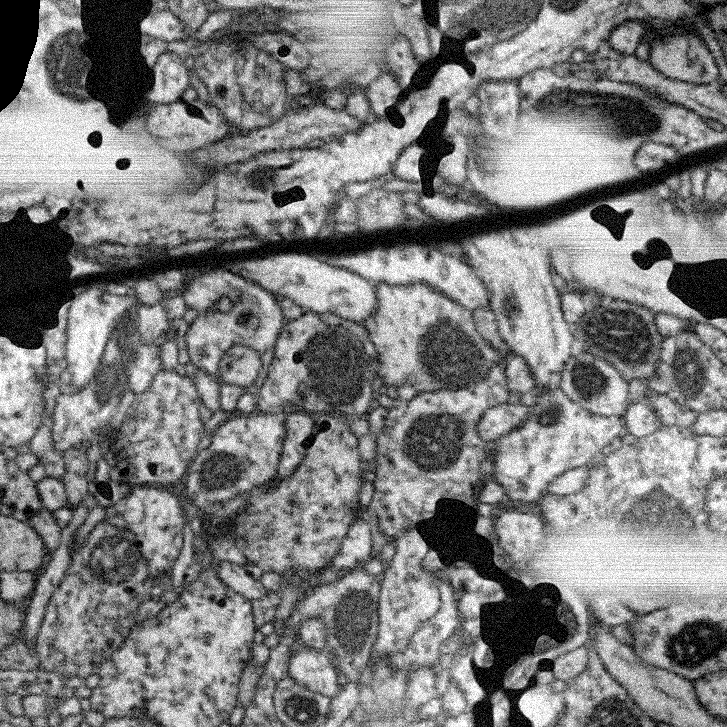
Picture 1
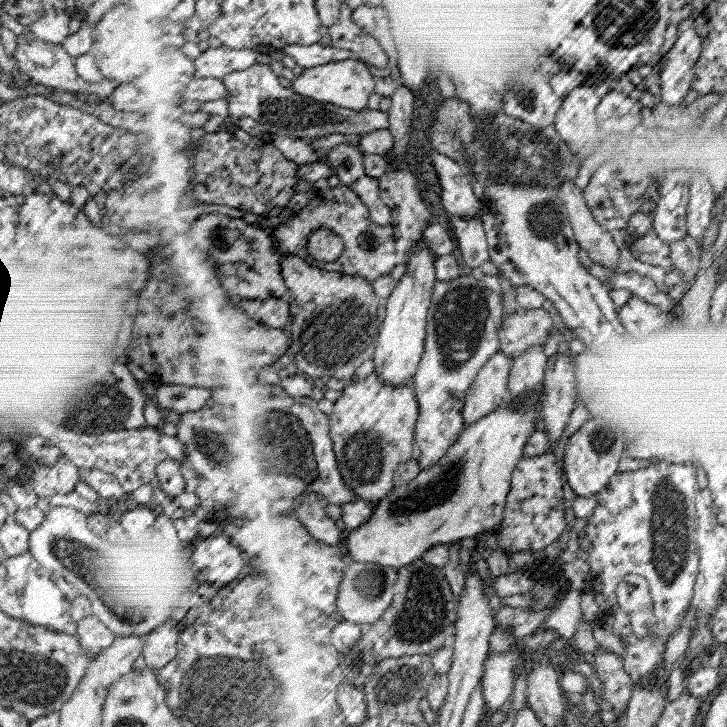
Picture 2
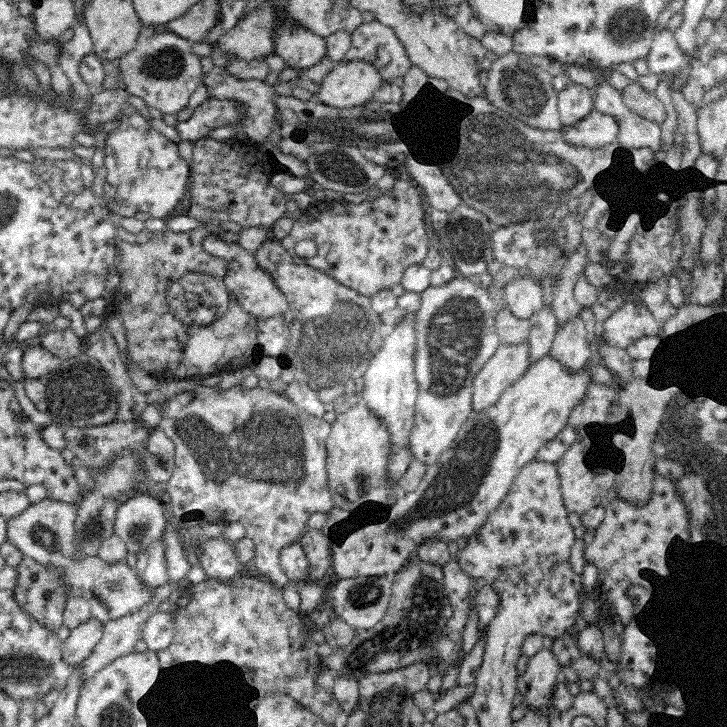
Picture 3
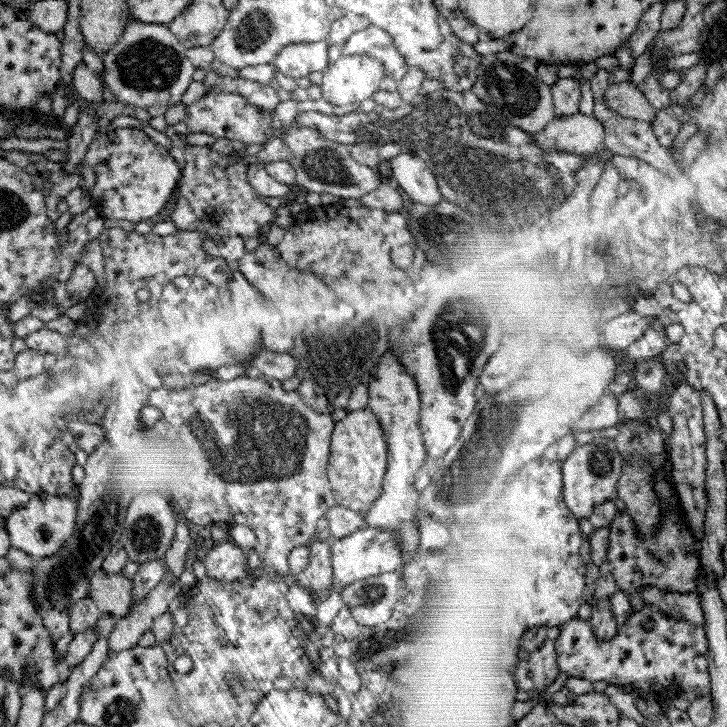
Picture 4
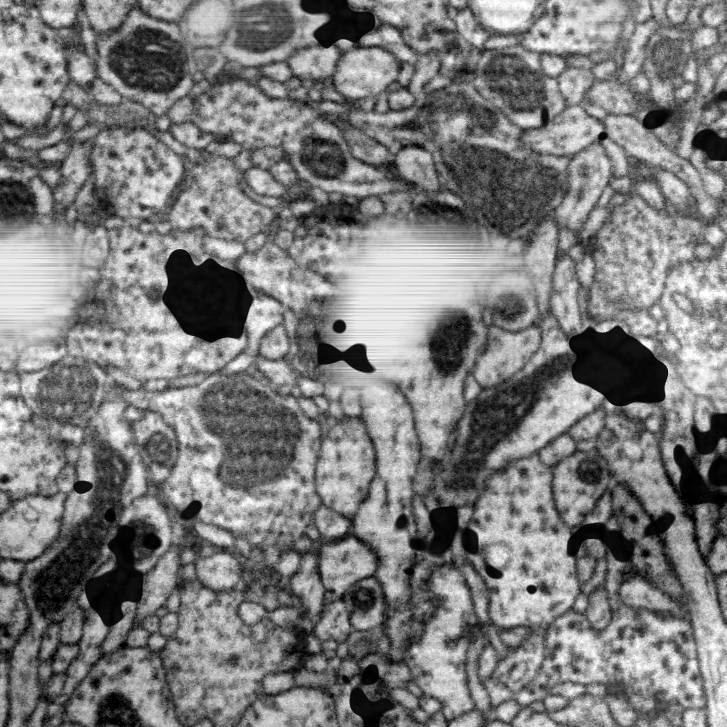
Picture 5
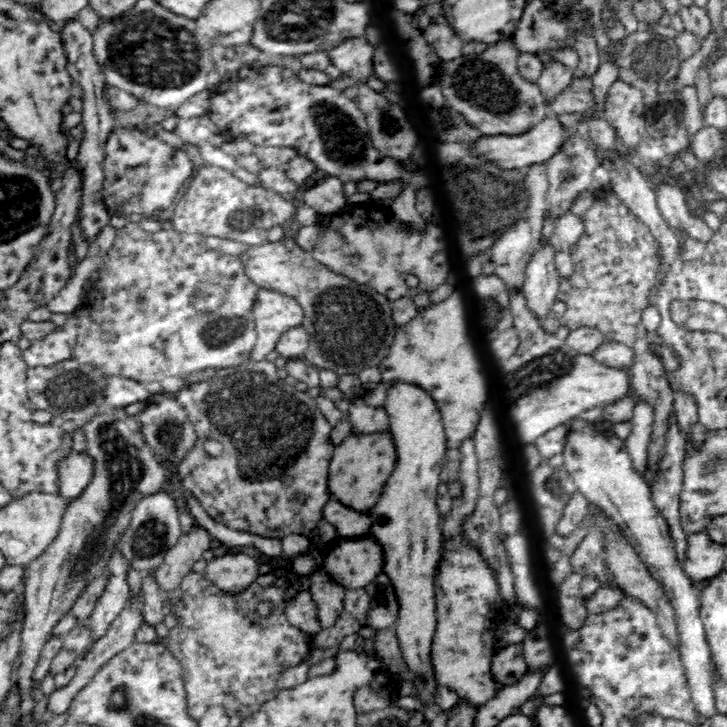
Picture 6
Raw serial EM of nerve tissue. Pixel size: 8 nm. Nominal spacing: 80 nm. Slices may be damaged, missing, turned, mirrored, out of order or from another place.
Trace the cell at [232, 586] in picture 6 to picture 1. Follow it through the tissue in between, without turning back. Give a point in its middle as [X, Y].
[520, 532]

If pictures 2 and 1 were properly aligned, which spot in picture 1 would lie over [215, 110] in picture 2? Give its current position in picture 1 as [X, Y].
[94, 456]

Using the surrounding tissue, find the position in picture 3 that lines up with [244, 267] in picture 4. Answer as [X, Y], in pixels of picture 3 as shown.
[251, 264]

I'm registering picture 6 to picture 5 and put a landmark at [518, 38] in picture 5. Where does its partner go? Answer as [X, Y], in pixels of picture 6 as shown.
[496, 45]

